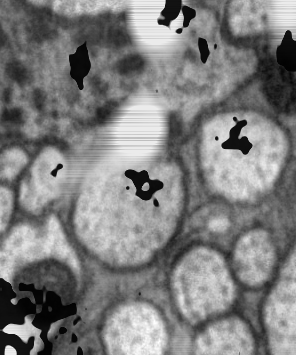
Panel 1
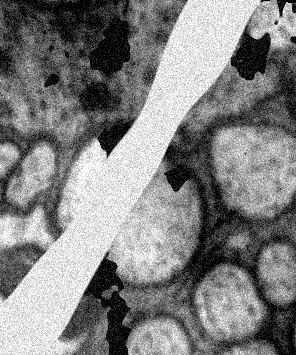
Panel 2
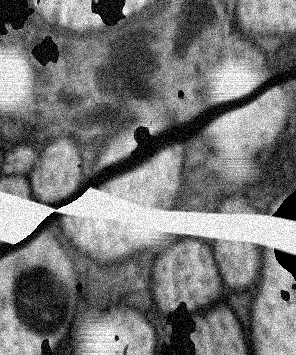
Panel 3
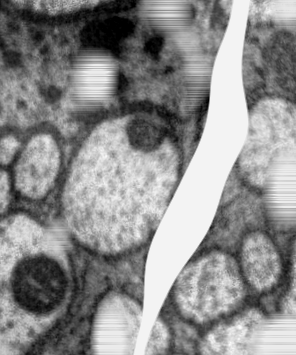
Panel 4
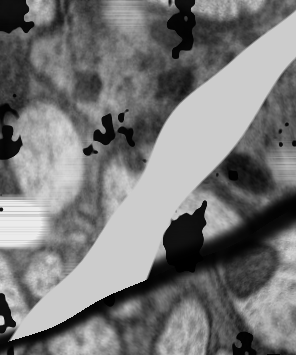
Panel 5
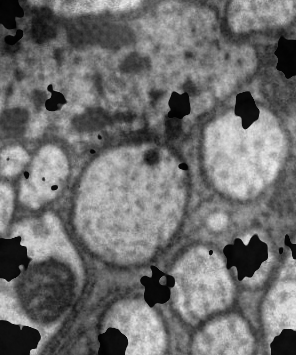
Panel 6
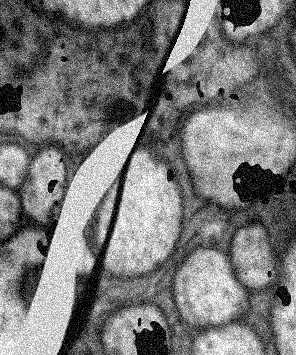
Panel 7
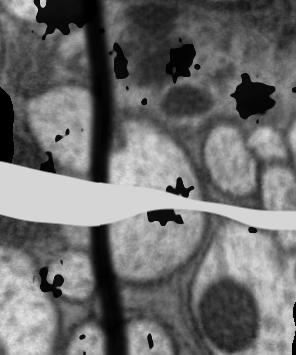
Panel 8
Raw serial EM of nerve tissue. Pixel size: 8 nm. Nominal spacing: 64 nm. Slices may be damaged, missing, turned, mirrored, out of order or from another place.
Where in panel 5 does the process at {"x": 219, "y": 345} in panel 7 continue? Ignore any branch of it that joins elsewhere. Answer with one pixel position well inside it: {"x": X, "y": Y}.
{"x": 79, "y": 336}

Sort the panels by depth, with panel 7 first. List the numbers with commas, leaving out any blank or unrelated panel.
7, 2, 1, 6, 5, 8, 3, 4

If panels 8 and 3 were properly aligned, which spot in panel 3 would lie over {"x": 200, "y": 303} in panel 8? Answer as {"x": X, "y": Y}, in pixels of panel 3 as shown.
{"x": 68, "y": 293}

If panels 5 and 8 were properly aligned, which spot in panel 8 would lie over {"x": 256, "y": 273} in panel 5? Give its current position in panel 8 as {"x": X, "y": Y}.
{"x": 239, "y": 329}

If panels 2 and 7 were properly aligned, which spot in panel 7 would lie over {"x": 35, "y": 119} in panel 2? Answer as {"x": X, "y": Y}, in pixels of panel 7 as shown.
{"x": 43, "y": 124}

